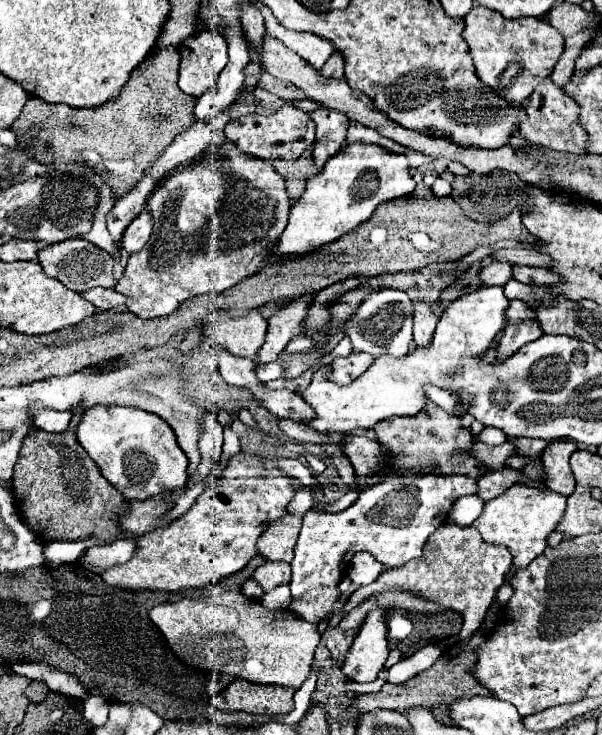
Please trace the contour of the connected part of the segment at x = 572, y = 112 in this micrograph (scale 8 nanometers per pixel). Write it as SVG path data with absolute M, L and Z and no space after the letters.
M550 76L546 80L542 80L542 84L538 84L538 88L532 92L532 96L524 102L528 120L524 120L520 124L520 136L552 148L552 150L560 150L560 152L574 152L574 154L586 154L586 132L582 130L582 126L578 124L578 104L566 96L562 92L562 88L558 90L556 84L550 80Z

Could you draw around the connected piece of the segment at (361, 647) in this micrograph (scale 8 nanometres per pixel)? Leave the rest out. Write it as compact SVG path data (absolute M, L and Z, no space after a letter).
M372 610L344 658L342 672L354 682L374 682L384 668L386 658L388 640L384 610Z

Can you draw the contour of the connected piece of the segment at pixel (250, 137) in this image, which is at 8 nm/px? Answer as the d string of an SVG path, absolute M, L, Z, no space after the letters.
M284 104L276 112L268 112L268 116L248 114L230 120L224 128L224 134L242 152L256 158L300 158L302 152L314 144L314 122L306 112Z

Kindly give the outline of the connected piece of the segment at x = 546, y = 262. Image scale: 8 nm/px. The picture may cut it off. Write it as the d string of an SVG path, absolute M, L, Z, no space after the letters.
M516 248L516 250L498 250L492 254L498 262L512 262L512 264L524 264L524 266L542 266L550 268L552 260L550 256L538 252L536 248Z

